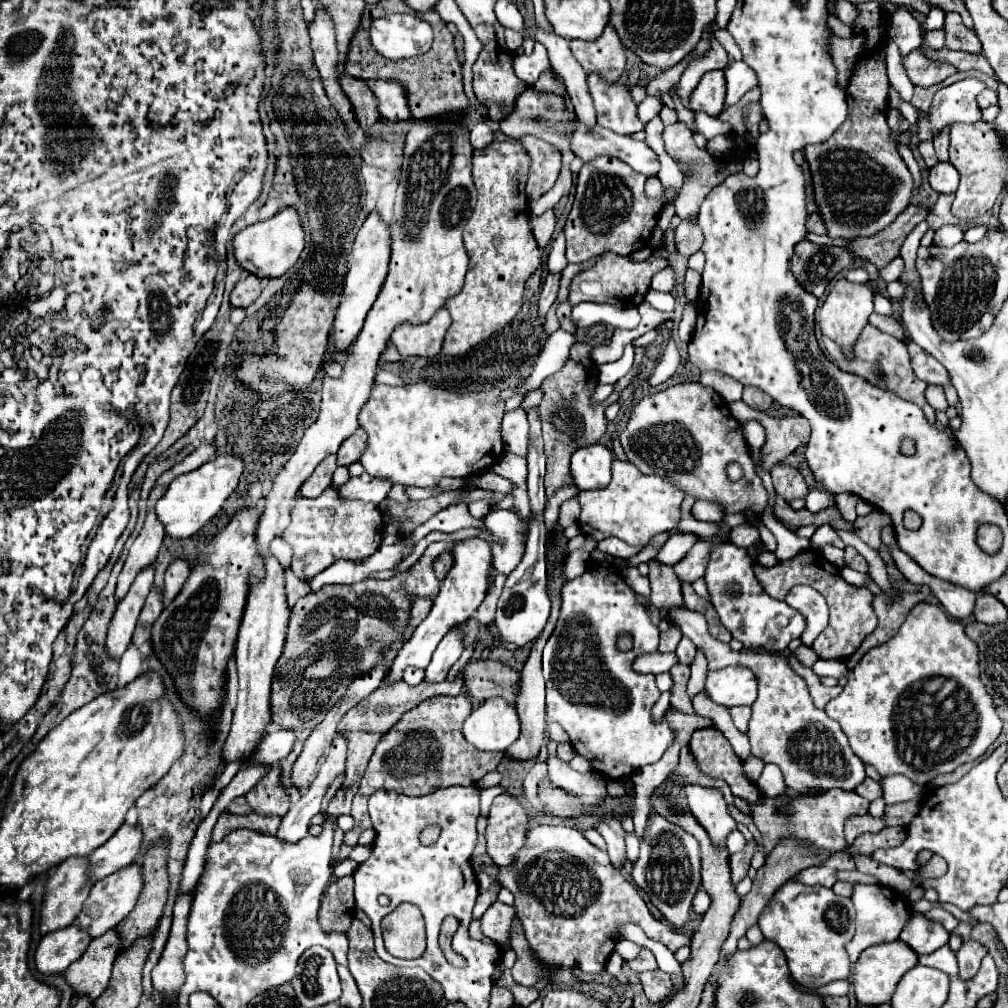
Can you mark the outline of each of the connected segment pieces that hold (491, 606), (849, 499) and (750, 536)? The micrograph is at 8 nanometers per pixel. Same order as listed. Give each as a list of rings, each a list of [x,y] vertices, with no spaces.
[[[496,575],[494,579],[494,585],[490,587],[488,595],[486,595],[486,601],[478,607],[478,611],[474,613],[473,618],[480,623],[480,625],[487,626],[495,619],[495,612],[497,603],[500,597],[500,591],[502,591],[502,585],[504,585],[504,575]]]
[[[842,493],[842,495],[838,495],[838,511],[840,511],[840,517],[842,517],[844,521],[852,523],[852,521],[858,517],[856,511],[854,511],[856,503],[858,503],[858,497],[852,495],[852,493]]]
[[[738,525],[732,529],[730,533],[730,541],[736,543],[738,547],[752,547],[752,543],[756,543],[760,539],[758,529],[754,529],[752,525]]]

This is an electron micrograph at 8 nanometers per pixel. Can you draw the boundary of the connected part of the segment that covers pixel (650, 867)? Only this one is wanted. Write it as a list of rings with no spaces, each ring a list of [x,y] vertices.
[[[658,813],[648,817],[644,839],[640,841],[640,857],[634,861],[632,881],[650,895],[650,901],[662,911],[666,921],[674,927],[682,927],[688,921],[692,899],[700,887],[698,867],[698,843],[684,829],[668,823]]]

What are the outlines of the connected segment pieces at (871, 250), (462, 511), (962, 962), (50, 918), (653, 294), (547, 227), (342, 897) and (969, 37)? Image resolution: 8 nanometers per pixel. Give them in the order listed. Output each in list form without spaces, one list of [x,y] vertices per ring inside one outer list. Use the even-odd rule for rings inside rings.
[[[906,207],[882,233],[876,233],[874,237],[864,239],[852,239],[846,247],[858,257],[874,263],[878,269],[886,267],[894,257],[898,257],[898,251],[908,237],[908,233],[924,221],[928,215],[926,209],[920,207]]]
[[[462,501],[462,505],[452,505],[440,513],[436,513],[434,517],[430,517],[426,521],[428,525],[432,525],[432,531],[444,531],[444,533],[452,533],[452,531],[458,531],[458,529],[464,529],[464,527],[472,527],[472,529],[478,529],[478,537],[488,541],[488,545],[504,545],[502,539],[494,537],[490,531],[488,531],[484,525],[483,519],[474,519],[470,513],[468,513],[468,505]]]
[[[978,941],[962,943],[962,947],[956,951],[956,959],[958,959],[958,967],[960,967],[960,977],[962,979],[972,979],[974,973],[980,969],[980,961],[982,961],[982,957],[986,953],[988,953],[988,949],[984,945],[980,945]]]
[[[70,857],[64,863],[60,863],[56,867],[56,871],[50,875],[50,879],[46,883],[42,911],[40,911],[40,933],[42,935],[64,929],[64,927],[74,923],[74,919],[80,913],[80,907],[82,907],[82,903],[88,897],[88,891],[92,887],[86,871],[88,871],[88,861],[84,857]]]
[[[654,289],[648,291],[646,301],[648,301],[650,305],[654,305],[656,309],[660,309],[660,311],[674,311],[674,305],[676,305],[672,293],[658,293],[658,291],[654,291]]]
[[[554,209],[552,211],[546,211],[546,215],[540,215],[540,217],[530,215],[530,227],[532,227],[532,233],[534,233],[538,245],[540,247],[546,247],[550,243],[550,239],[552,239],[554,227],[556,227]]]
[[[344,877],[330,883],[318,911],[318,923],[324,931],[348,931],[354,919],[354,879]]]
[[[948,13],[946,15],[946,23],[944,23],[944,31],[946,31],[946,49],[952,51],[966,51],[966,53],[982,53],[980,41],[976,39],[976,33],[972,29],[968,29],[958,13]]]

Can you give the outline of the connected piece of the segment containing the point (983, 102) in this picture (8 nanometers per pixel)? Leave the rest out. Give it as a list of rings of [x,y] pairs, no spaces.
[[[984,89],[984,91],[978,95],[978,107],[980,107],[980,109],[986,109],[986,107],[996,105],[996,103],[998,103],[998,95],[996,95],[996,91],[992,91],[992,89]]]

